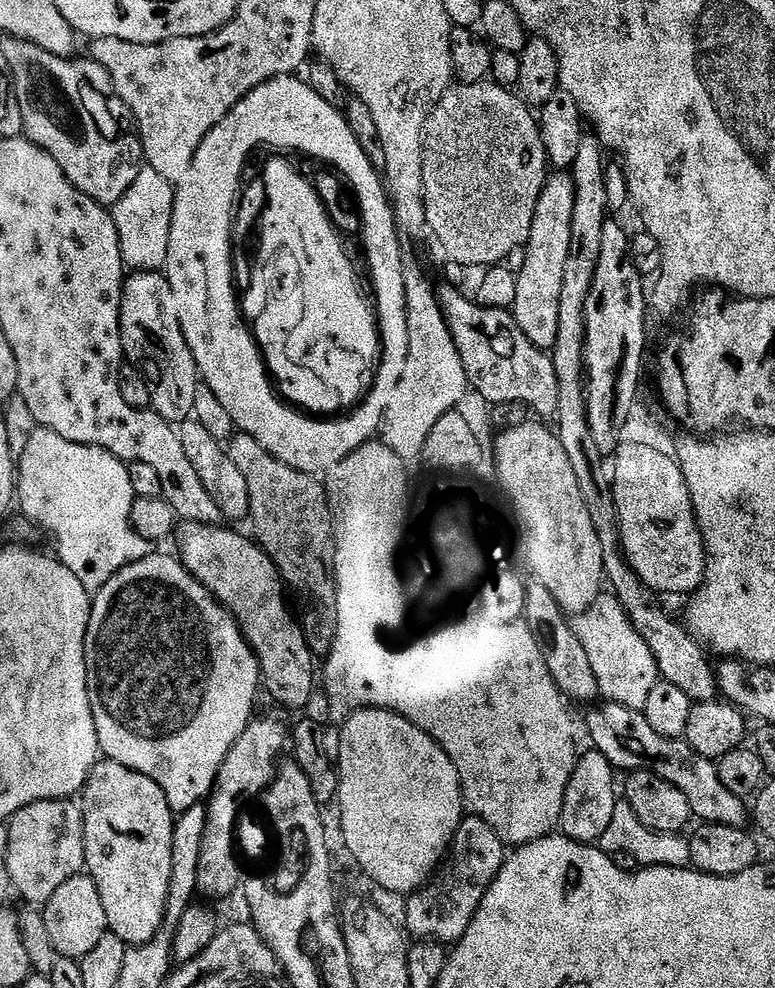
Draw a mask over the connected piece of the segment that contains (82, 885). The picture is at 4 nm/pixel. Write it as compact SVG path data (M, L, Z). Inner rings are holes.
M87 874L70 878L60 886L43 905L42 911L44 911L44 928L48 931L48 940L52 943L53 950L68 960L83 961L109 931L106 910L102 906L98 886Z

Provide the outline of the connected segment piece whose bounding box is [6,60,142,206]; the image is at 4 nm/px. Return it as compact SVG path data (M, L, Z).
M22 60L22 62L7 64L6 68L10 73L10 84L14 89L15 99L19 103L20 113L24 116L23 135L46 154L50 154L50 158L54 158L58 166L62 166L66 178L78 191L105 206L116 205L138 178L140 168L138 163L136 164L136 159L139 161L142 156L140 141L134 131L134 121L120 97L117 96L116 89L96 92L92 96L94 104L100 104L96 100L106 100L104 110L92 108L92 106L88 108L88 100L84 100L84 96L82 100L74 98L74 92L68 92L66 88L62 88L62 80L58 80L44 64Z

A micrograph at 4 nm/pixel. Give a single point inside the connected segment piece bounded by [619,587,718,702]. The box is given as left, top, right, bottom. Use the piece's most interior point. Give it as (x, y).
(678, 656)

